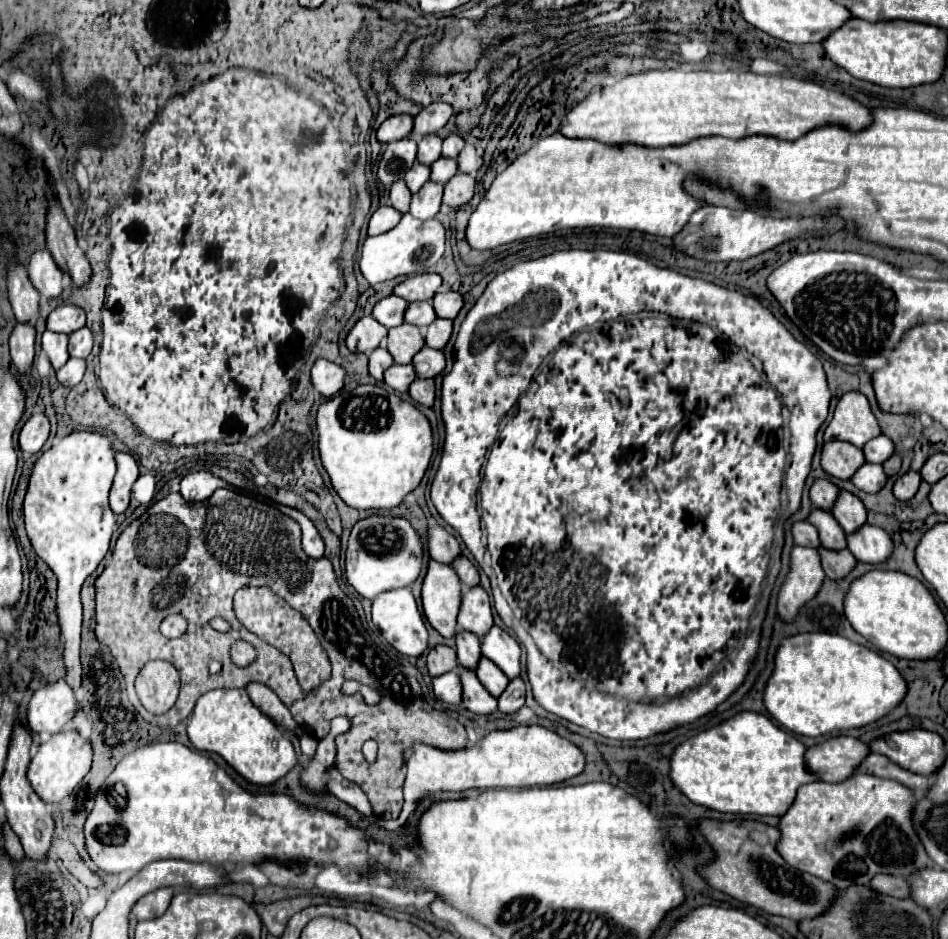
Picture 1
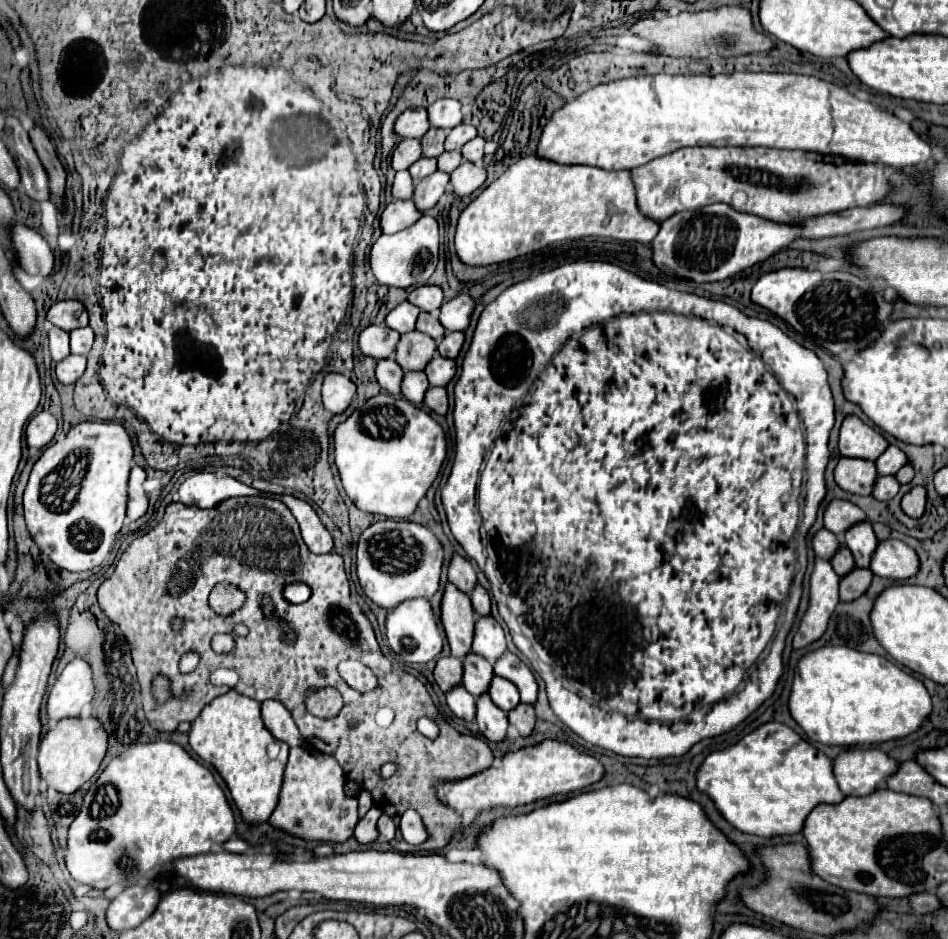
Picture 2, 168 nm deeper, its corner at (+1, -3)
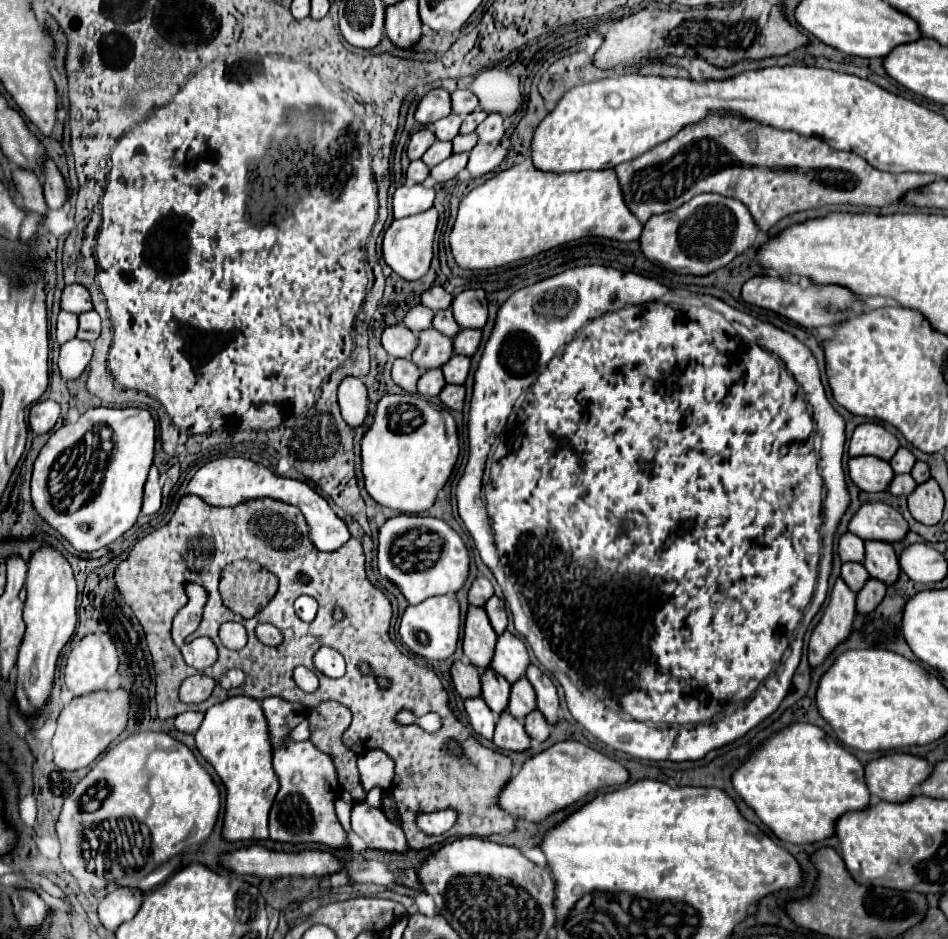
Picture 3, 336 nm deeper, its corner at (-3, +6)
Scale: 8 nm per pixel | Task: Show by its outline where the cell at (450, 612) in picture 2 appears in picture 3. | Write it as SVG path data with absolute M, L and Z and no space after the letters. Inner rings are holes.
M469 604L465 618L465 634L463 634L463 652L477 668L487 668L493 656L495 646L495 630L489 624L489 618L483 608L475 608Z

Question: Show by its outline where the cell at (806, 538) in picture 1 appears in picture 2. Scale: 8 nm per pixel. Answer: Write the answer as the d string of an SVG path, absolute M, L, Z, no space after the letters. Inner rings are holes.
M821 529L815 537L813 537L813 549L817 553L817 557L831 561L831 557L843 547L843 539L827 529Z

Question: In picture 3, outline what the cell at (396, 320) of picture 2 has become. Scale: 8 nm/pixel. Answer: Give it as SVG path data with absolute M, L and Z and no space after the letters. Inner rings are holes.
M417 304L415 308L411 308L411 312L407 312L407 316L403 318L403 324L411 330L411 332L421 332L425 328L431 328L431 318L435 316L433 310Z

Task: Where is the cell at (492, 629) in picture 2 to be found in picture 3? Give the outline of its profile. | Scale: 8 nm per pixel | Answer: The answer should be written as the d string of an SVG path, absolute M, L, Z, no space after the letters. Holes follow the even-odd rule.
M507 630L497 634L495 656L491 658L491 668L495 668L509 682L515 682L519 676L525 674L527 664L529 664L529 654L527 654L525 644Z

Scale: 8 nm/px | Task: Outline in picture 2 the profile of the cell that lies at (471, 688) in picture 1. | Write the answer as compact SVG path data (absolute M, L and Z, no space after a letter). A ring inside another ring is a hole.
M477 697L477 723L479 723L479 733L487 741L503 741L507 737L507 713L503 713L491 699L487 697Z

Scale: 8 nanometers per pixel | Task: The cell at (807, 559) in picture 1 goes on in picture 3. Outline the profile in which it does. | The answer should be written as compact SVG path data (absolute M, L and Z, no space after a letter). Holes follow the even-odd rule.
M837 576L829 594L829 604L819 624L811 632L809 640L811 666L821 664L827 658L827 654L849 636L853 614L855 614L855 592L851 592L851 588L847 588L841 576Z

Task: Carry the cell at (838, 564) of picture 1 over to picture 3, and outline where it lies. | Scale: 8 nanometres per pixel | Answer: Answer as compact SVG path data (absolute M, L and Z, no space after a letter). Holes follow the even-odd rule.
M869 578L867 584L857 592L857 608L861 614L871 612L871 608L875 608L885 596L885 584L881 580Z

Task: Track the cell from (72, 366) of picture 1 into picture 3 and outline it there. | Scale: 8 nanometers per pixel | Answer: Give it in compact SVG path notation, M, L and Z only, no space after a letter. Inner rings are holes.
M73 338L61 346L59 354L59 370L67 380L77 378L93 356L93 346L79 338Z

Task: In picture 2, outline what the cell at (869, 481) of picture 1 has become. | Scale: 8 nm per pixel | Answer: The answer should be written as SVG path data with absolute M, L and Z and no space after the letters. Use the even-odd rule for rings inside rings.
M879 477L879 481L875 483L875 489L873 489L873 497L879 501L893 499L899 493L899 487L901 485L895 477Z

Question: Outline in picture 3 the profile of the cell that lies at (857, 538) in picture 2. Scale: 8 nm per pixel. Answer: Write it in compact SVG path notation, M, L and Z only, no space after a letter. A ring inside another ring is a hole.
M865 540L865 560L863 560L867 572L875 578L879 578L885 584L891 584L899 576L899 564L897 554L889 542L881 540Z

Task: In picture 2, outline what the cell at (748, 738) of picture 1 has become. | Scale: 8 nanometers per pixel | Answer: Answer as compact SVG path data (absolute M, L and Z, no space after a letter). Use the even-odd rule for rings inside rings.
M765 723L753 733L745 735L737 745L711 753L697 771L697 787L715 801L717 809L731 825L743 833L765 839L801 833L807 815L817 805L837 805L845 797L833 775L833 761L823 751L807 743L797 731L781 723Z

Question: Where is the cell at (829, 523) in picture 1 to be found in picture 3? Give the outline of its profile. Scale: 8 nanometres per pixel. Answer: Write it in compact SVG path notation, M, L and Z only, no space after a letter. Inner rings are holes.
M843 562L841 566L841 578L845 580L845 584L857 592L867 580L869 580L869 572L863 568L863 564L855 564L855 562Z

